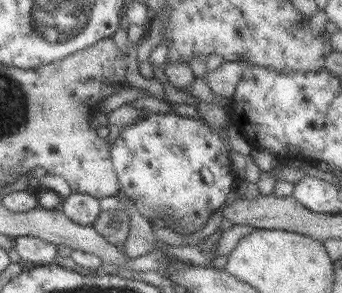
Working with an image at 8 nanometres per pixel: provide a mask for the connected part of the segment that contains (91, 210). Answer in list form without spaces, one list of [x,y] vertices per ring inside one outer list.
[[[70,193],[67,197],[62,198],[58,209],[70,221],[82,226],[94,223],[101,212],[98,207],[98,199],[82,193]]]

